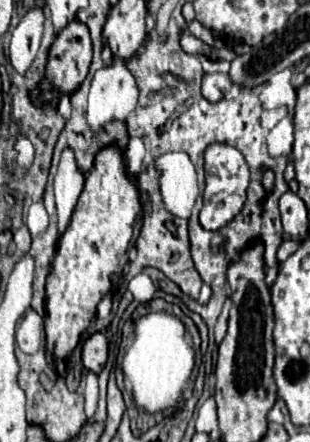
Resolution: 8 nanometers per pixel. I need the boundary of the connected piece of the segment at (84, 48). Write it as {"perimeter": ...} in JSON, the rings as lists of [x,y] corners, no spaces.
{"perimeter":[[[72,21],[66,29],[62,29],[56,35],[56,41],[52,43],[52,47],[48,51],[48,65],[46,65],[44,77],[40,79],[36,89],[30,91],[32,103],[36,107],[56,105],[64,95],[70,97],[72,93],[76,93],[80,83],[88,75],[90,61],[92,61],[92,43],[90,43],[90,37],[88,37],[88,29],[84,29],[84,25],[80,25],[80,21]]]}

